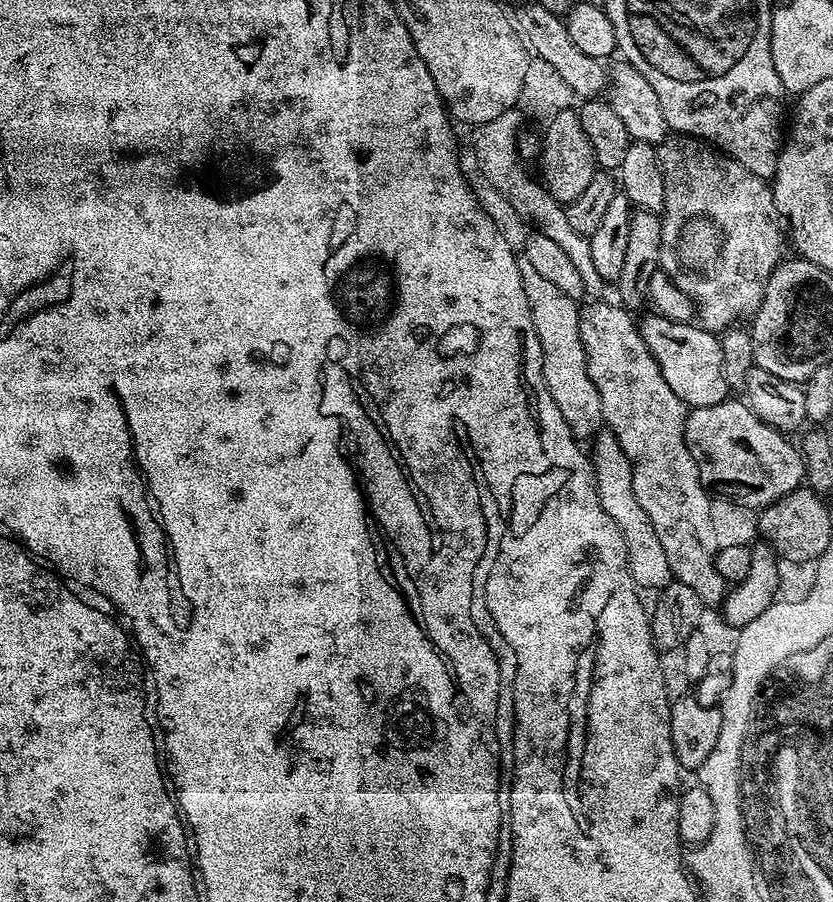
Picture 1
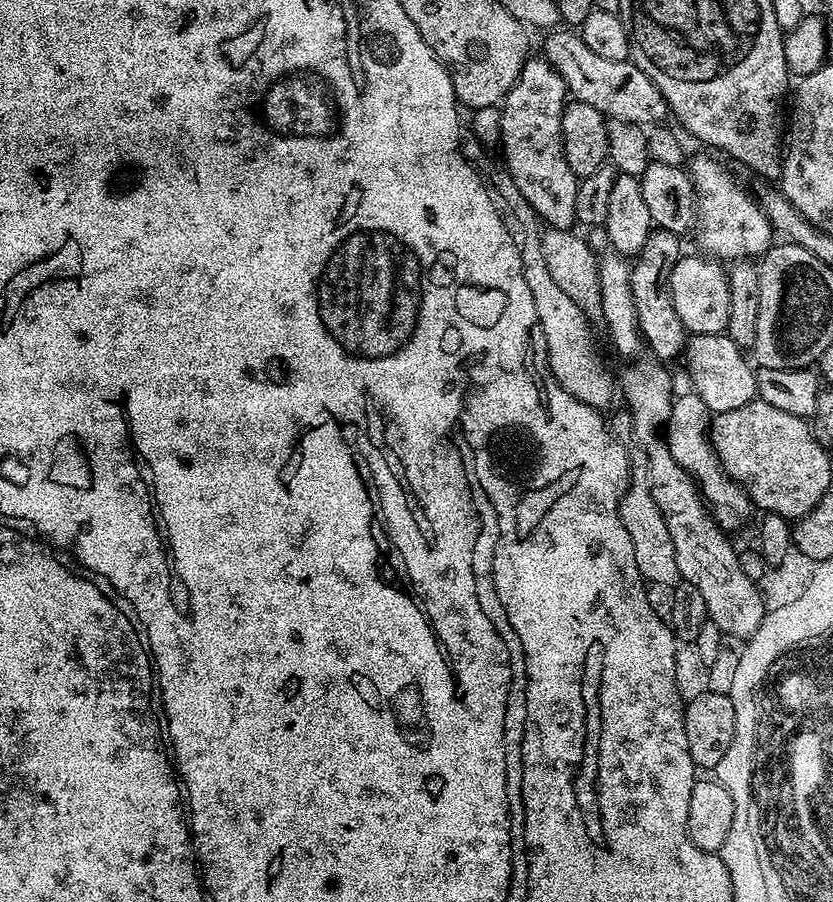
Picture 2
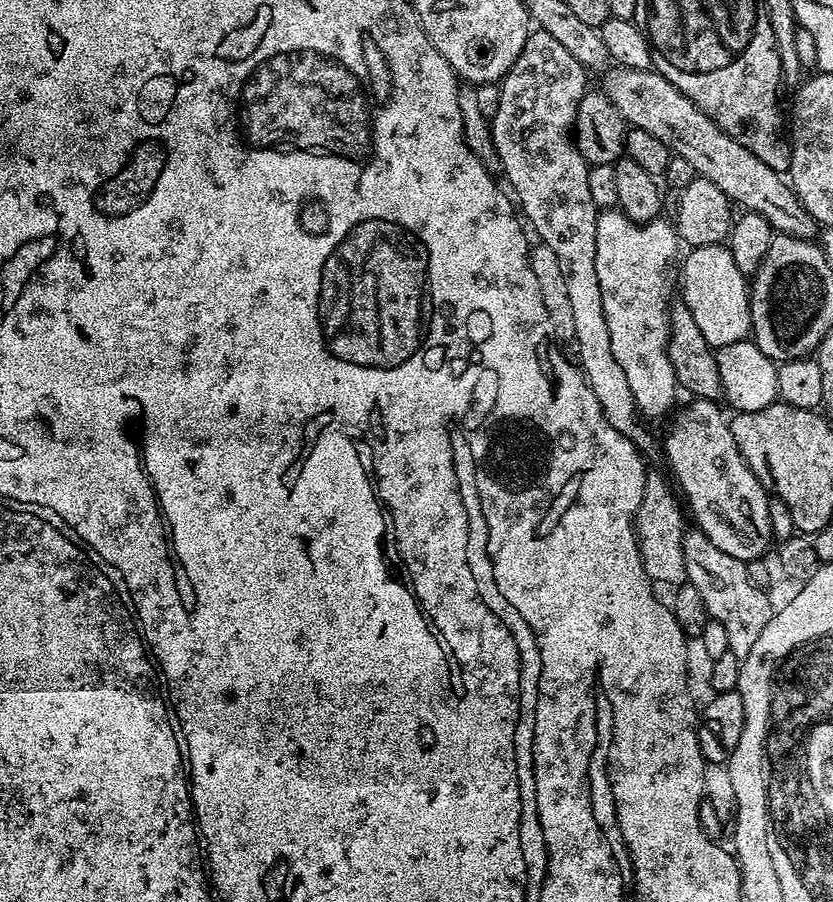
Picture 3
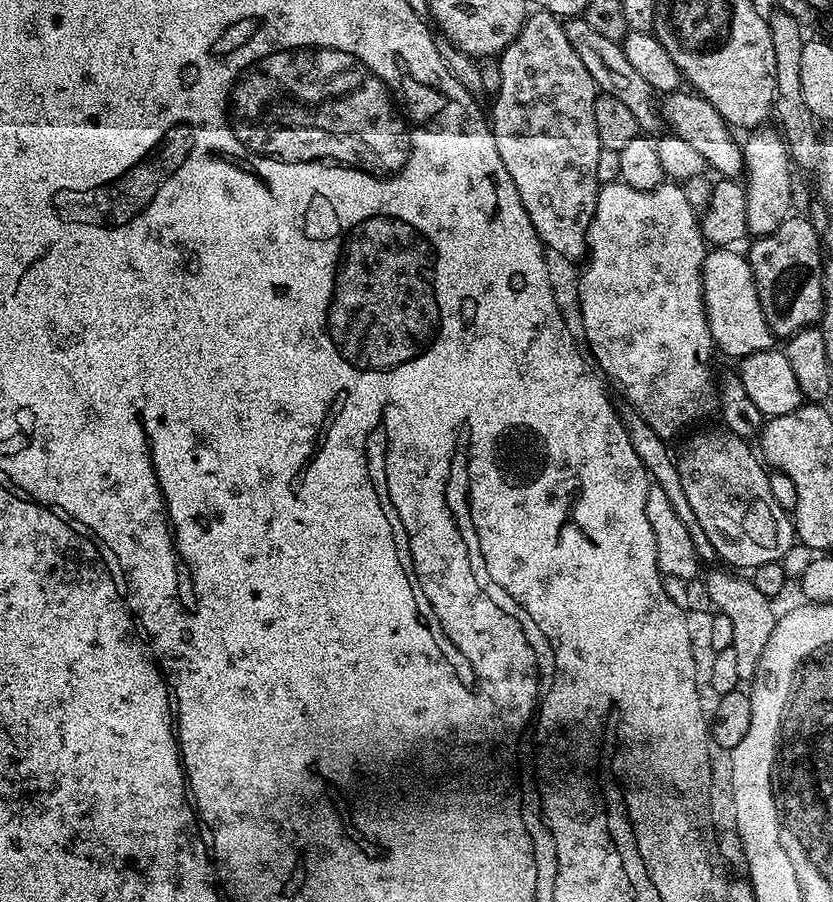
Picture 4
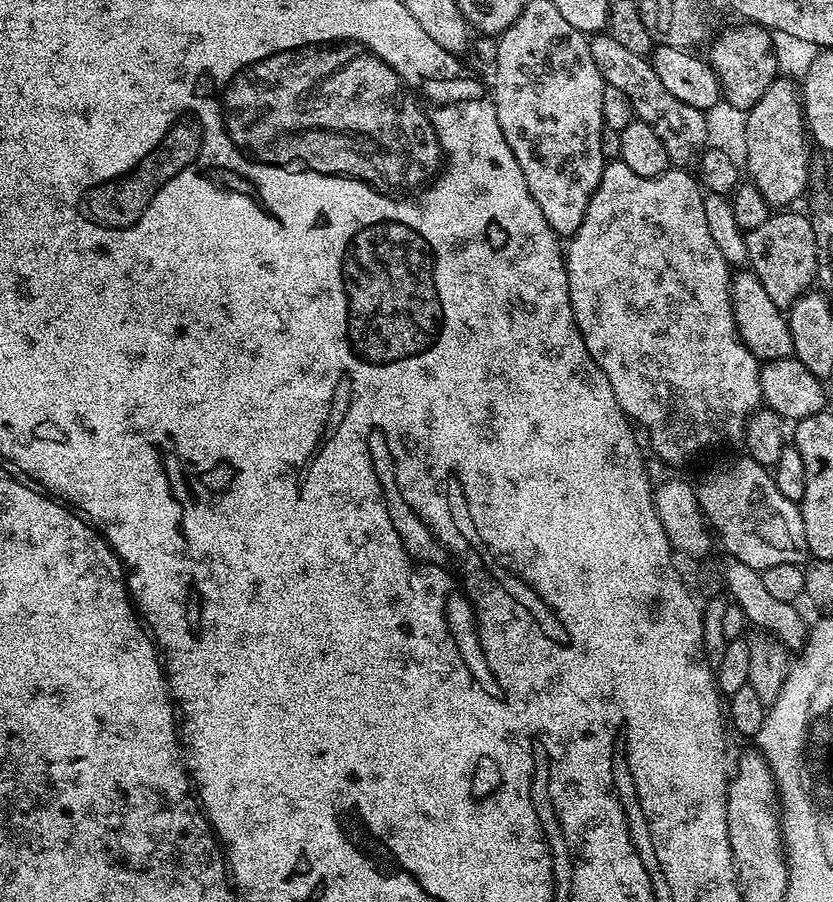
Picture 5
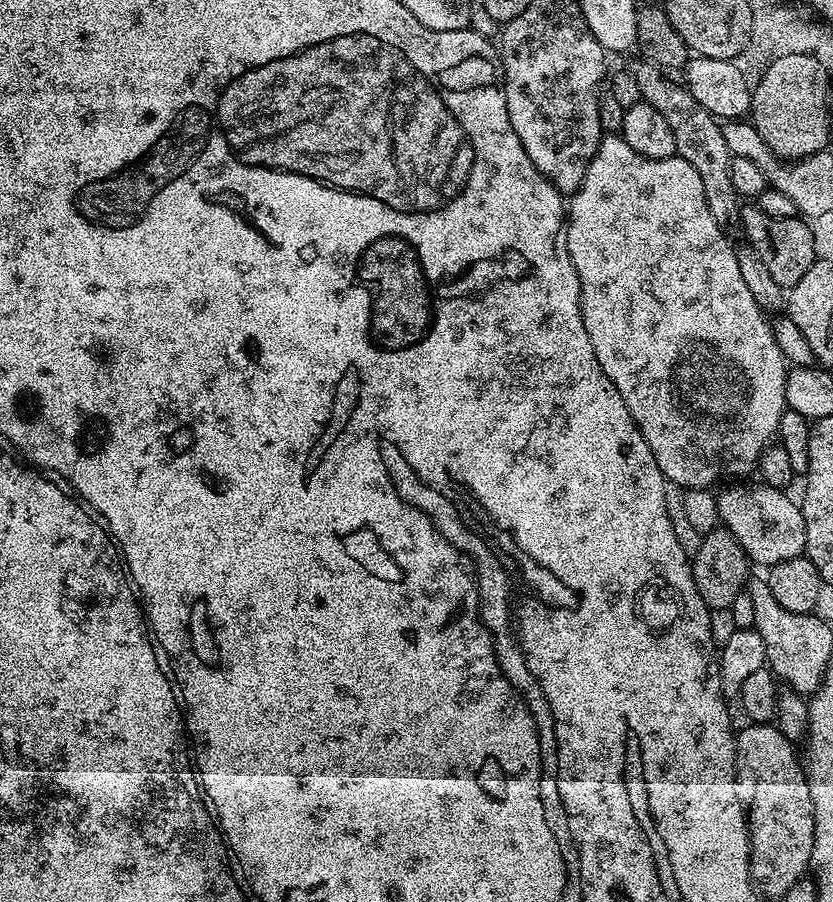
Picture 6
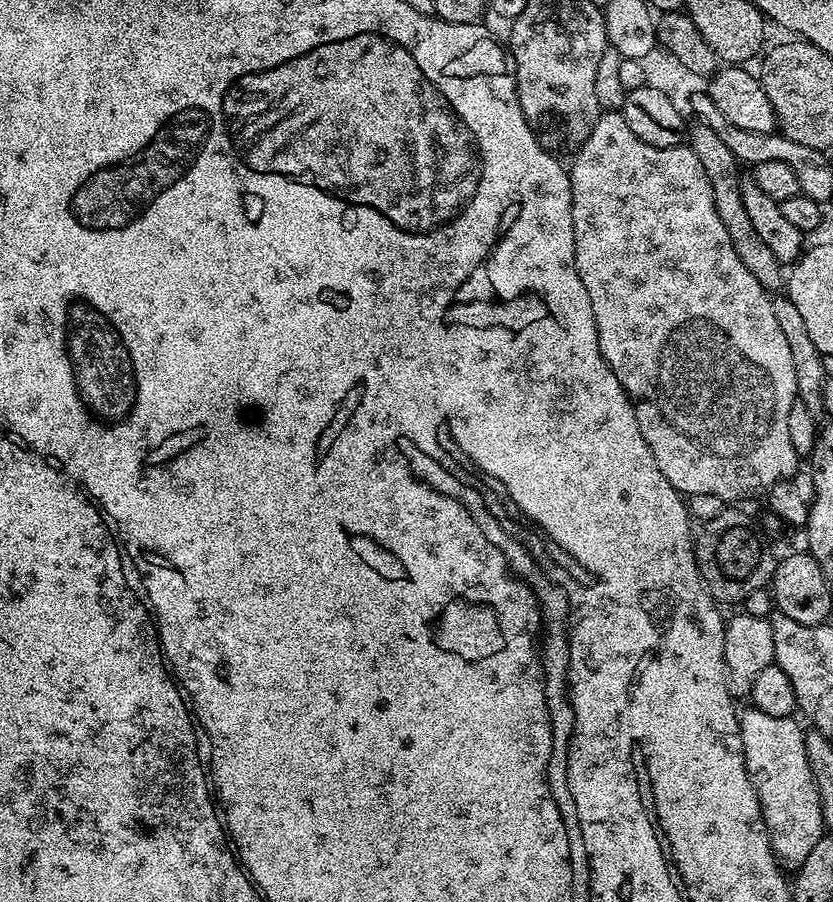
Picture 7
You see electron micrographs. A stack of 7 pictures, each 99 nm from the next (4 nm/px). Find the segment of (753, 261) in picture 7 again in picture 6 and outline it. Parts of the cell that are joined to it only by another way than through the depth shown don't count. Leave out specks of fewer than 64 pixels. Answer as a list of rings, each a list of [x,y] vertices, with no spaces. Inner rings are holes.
[[[648,62],[640,63],[634,75],[643,103],[654,106],[670,125],[676,143],[676,155],[690,162],[694,170],[702,178],[702,190],[706,190],[706,206],[710,206],[710,214],[721,226],[735,221],[742,207],[741,197],[737,196],[732,181],[732,156],[726,146],[726,138],[721,123],[708,112],[704,106],[695,102],[688,89],[681,83],[672,84],[655,65]]]

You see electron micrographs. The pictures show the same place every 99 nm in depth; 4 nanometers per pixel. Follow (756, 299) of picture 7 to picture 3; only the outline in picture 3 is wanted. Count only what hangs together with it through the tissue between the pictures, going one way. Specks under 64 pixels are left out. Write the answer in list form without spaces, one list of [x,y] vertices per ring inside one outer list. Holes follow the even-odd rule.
[[[604,210],[596,217],[596,269],[598,270],[598,286],[602,290],[602,310],[606,314],[606,330],[610,330],[610,350],[614,350],[614,358],[618,358],[618,366],[622,366],[622,370],[626,373],[626,382],[630,382],[630,394],[634,394],[634,402],[638,409],[639,415],[644,418],[648,416],[664,416],[673,411],[672,403],[676,400],[676,392],[678,393],[678,385],[676,383],[676,375],[674,374],[674,366],[670,366],[670,358],[668,357],[668,309],[670,301],[668,301],[668,267],[676,260],[676,255],[682,249],[682,241],[676,234],[676,225],[671,219],[657,218],[647,220],[644,224],[636,224],[619,210]]]

